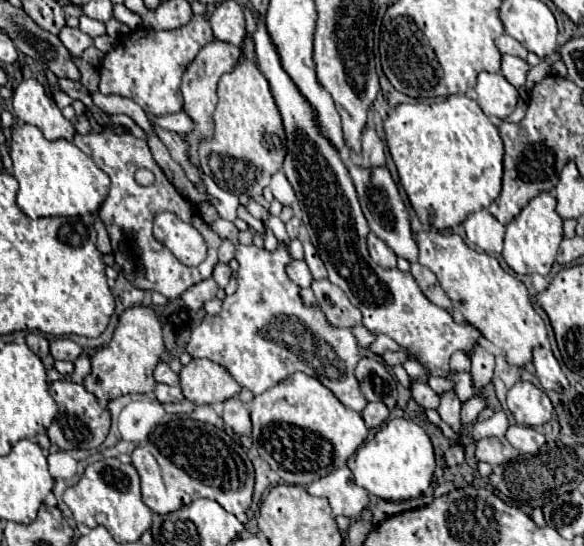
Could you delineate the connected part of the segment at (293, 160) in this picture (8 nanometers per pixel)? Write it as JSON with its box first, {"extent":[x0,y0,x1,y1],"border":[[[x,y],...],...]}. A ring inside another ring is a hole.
{"extent":[253,21,481,377],"border":[[[261,21],[253,39],[257,51],[257,65],[271,85],[271,93],[281,111],[283,127],[287,133],[287,157],[283,163],[283,171],[297,193],[303,221],[309,229],[311,243],[315,245],[319,257],[327,267],[329,281],[341,287],[351,299],[351,303],[361,309],[363,325],[369,331],[385,333],[405,349],[399,353],[383,353],[387,365],[403,363],[407,355],[415,355],[431,375],[447,377],[451,353],[459,349],[471,353],[471,347],[481,333],[469,323],[455,323],[445,309],[433,305],[423,295],[409,271],[405,273],[397,267],[381,269],[377,263],[369,261],[369,253],[365,249],[369,225],[365,215],[361,213],[349,171],[341,163],[337,149],[319,133],[313,107],[303,99],[291,77],[283,71],[279,55]]]}

